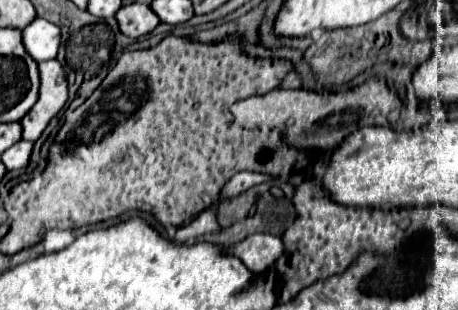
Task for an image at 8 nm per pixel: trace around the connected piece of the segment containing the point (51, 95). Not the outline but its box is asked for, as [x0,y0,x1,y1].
[20,60,68,142]

